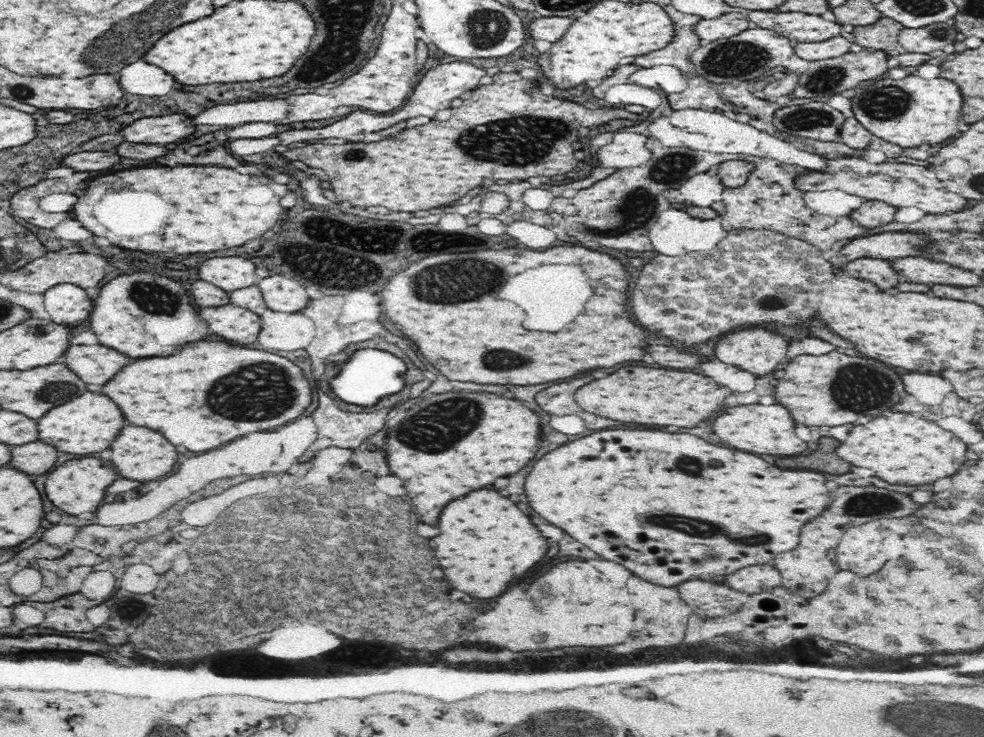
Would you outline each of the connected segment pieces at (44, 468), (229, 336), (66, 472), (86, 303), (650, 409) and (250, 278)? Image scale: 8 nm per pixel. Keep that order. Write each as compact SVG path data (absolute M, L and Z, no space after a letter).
M34 441L20 446L11 446L11 459L6 467L21 469L26 474L44 474L54 468L58 452L45 442Z
M230 302L214 308L200 307L198 312L210 335L230 342L253 343L262 330L261 317L256 312Z
M80 458L80 460L68 460L62 466L58 466L48 478L46 478L46 496L48 500L62 508L68 514L86 514L86 512L96 512L100 506L106 488L118 478L114 466L110 462L102 462L98 458Z
M56 284L43 294L43 305L56 324L72 327L86 326L93 311L93 302L84 288L75 284Z
M626 366L608 378L594 380L582 386L576 392L576 402L592 414L632 422L632 424L652 424L652 426L678 426L678 428L694 428L698 422L706 420L714 414L724 398L730 396L726 386L716 384L708 376L700 376L694 372L678 372L664 368L640 368Z
M210 258L202 262L199 277L227 292L252 286L255 283L254 271L258 267L244 258Z

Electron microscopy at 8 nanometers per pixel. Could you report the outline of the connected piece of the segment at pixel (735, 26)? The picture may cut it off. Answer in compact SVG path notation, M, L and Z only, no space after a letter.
M739 11L728 14L722 14L718 18L700 19L693 27L694 32L699 38L705 38L708 41L718 40L720 38L730 38L736 36L744 30L748 30L750 22L744 18Z

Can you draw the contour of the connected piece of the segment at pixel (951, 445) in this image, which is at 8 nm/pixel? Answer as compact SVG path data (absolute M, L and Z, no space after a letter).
M894 412L890 418L874 418L868 424L854 426L848 440L836 448L838 456L858 468L874 470L874 476L890 484L920 486L938 478L952 476L966 462L966 446L938 424L914 418L912 414Z

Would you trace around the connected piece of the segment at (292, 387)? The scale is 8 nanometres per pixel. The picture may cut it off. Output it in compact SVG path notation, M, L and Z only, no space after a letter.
M202 339L196 346L186 346L184 350L180 350L180 354L174 354L174 356L168 356L168 358L136 360L134 364L126 365L122 368L122 372L118 372L110 382L106 382L97 389L98 392L106 394L106 396L110 397L110 400L114 400L122 408L122 414L126 416L126 420L130 424L142 424L146 428L158 428L158 432L162 432L174 446L184 446L190 452L204 453L208 452L208 450L222 447L226 443L236 440L236 438L258 432L258 430L272 431L274 428L277 429L278 426L285 425L288 420L298 418L312 402L312 390L310 390L308 380L304 378L300 367L294 366L290 360L282 358L282 356L276 356L276 354L268 354L266 350L252 350L251 347L242 348L242 346L234 346L234 344L228 344L228 342L204 342Z

